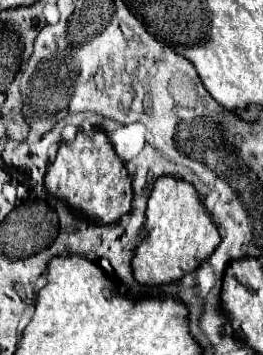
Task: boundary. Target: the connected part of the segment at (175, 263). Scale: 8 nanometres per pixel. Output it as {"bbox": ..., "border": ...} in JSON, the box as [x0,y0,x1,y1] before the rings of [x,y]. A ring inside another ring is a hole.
{"bbox":[131,177,221,287],"border":[[[161,177],[155,181],[147,203],[145,231],[147,235],[137,247],[131,267],[135,281],[149,287],[167,285],[197,271],[201,263],[213,255],[221,241],[217,227],[197,197],[197,191],[189,183],[177,181],[175,177]]]}

